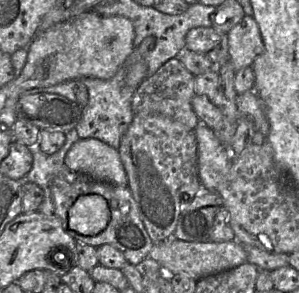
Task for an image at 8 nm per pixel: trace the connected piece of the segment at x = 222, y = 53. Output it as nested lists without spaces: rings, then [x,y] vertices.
[[[196,27],[185,38],[185,48],[207,57],[214,64],[222,65],[230,60],[227,34],[213,27]]]

